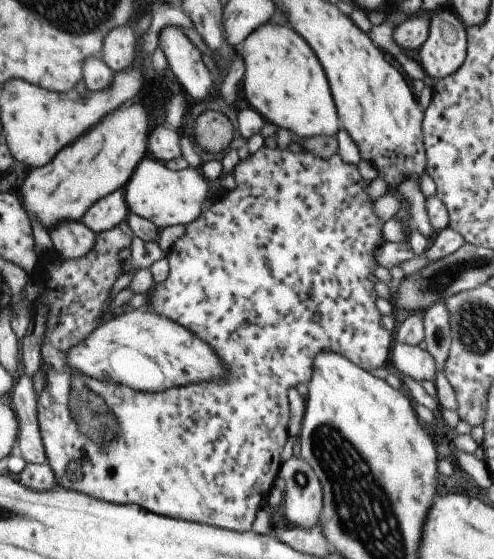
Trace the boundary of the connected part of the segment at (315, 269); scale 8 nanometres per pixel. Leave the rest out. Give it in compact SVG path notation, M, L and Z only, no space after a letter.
M258 148L254 154L246 156L245 160L239 160L233 166L232 178L234 188L222 191L219 196L212 199L210 206L202 212L196 220L192 220L184 226L184 233L178 236L166 250L165 259L168 263L168 276L164 282L154 284L154 289L149 293L149 309L157 315L164 316L188 328L198 340L208 344L216 356L220 356L226 374L224 378L216 382L200 382L200 384L188 384L188 386L172 387L162 392L142 392L122 386L120 384L108 384L108 382L96 382L90 380L78 372L68 372L64 368L64 352L76 344L82 336L92 332L94 326L102 322L102 310L110 302L110 290L116 279L123 274L123 262L118 258L118 252L122 248L128 248L132 242L132 231L125 221L119 222L110 230L96 233L96 240L92 250L88 254L82 254L80 258L60 257L53 249L38 256L32 272L26 274L26 280L36 286L36 298L40 302L46 302L46 318L44 322L43 339L40 343L40 372L43 374L44 384L38 394L36 404L36 418L45 454L45 462L50 466L56 486L68 490L81 492L89 497L103 500L105 503L119 505L138 505L148 512L157 515L170 516L180 520L192 521L198 524L220 527L226 530L243 533L248 531L254 522L256 512L267 502L267 496L273 487L281 465L280 452L289 437L287 435L288 420L288 388L296 386L299 382L308 382L312 378L312 365L316 354L320 352L340 352L340 356L346 356L352 360L352 364L358 364L364 370L374 370L388 364L390 365L390 348L392 348L393 336L380 326L380 314L375 306L376 294L374 284L378 282L372 274L375 266L380 266L374 259L376 249L386 243L381 238L381 229L384 222L380 220L372 210L373 201L366 194L366 186L370 180L360 176L354 164L348 164L340 160L340 154L336 151L328 159L323 159L302 149L302 152L292 152L284 148Z

